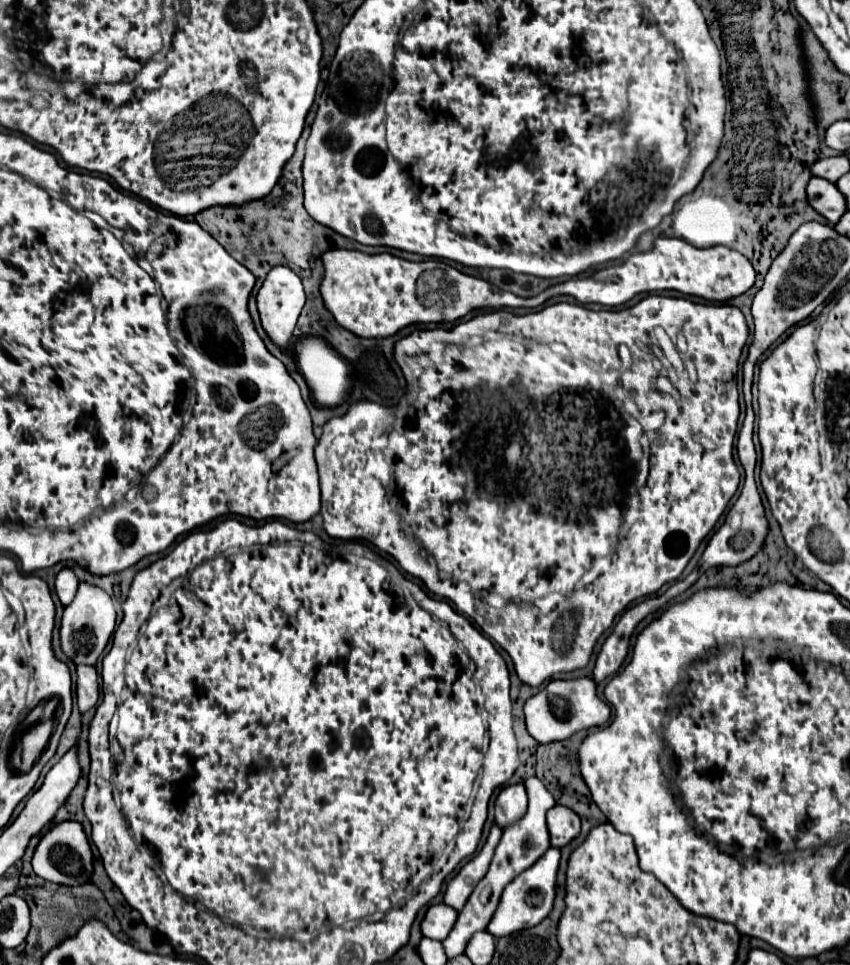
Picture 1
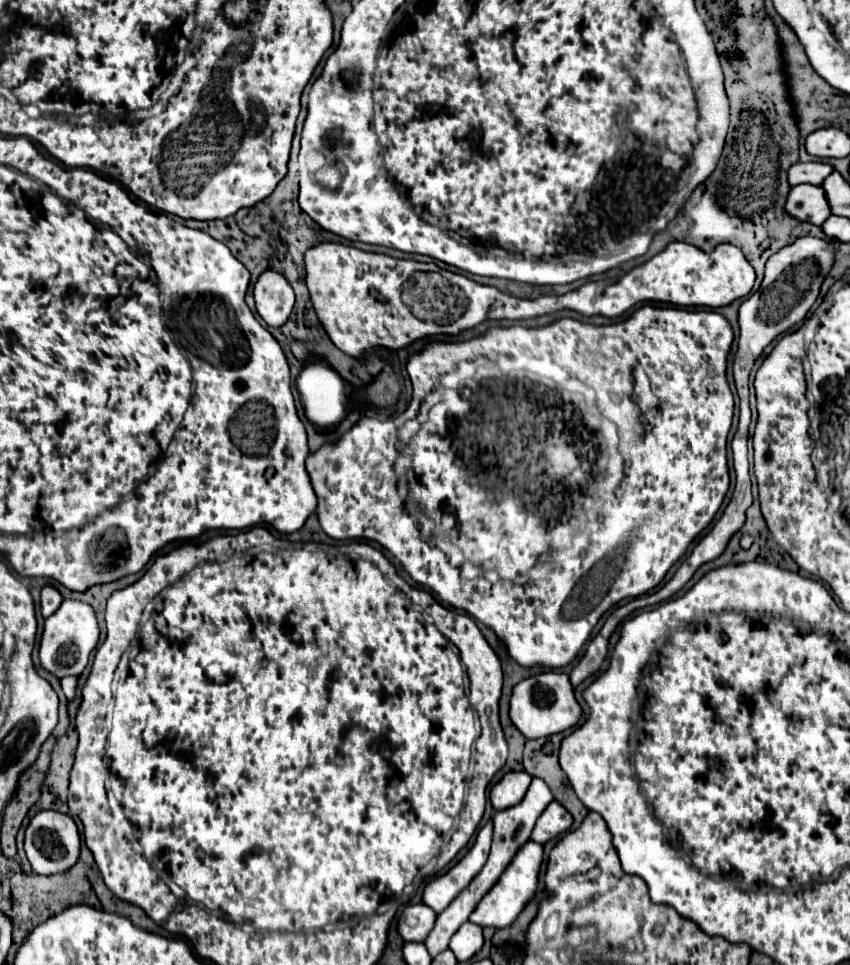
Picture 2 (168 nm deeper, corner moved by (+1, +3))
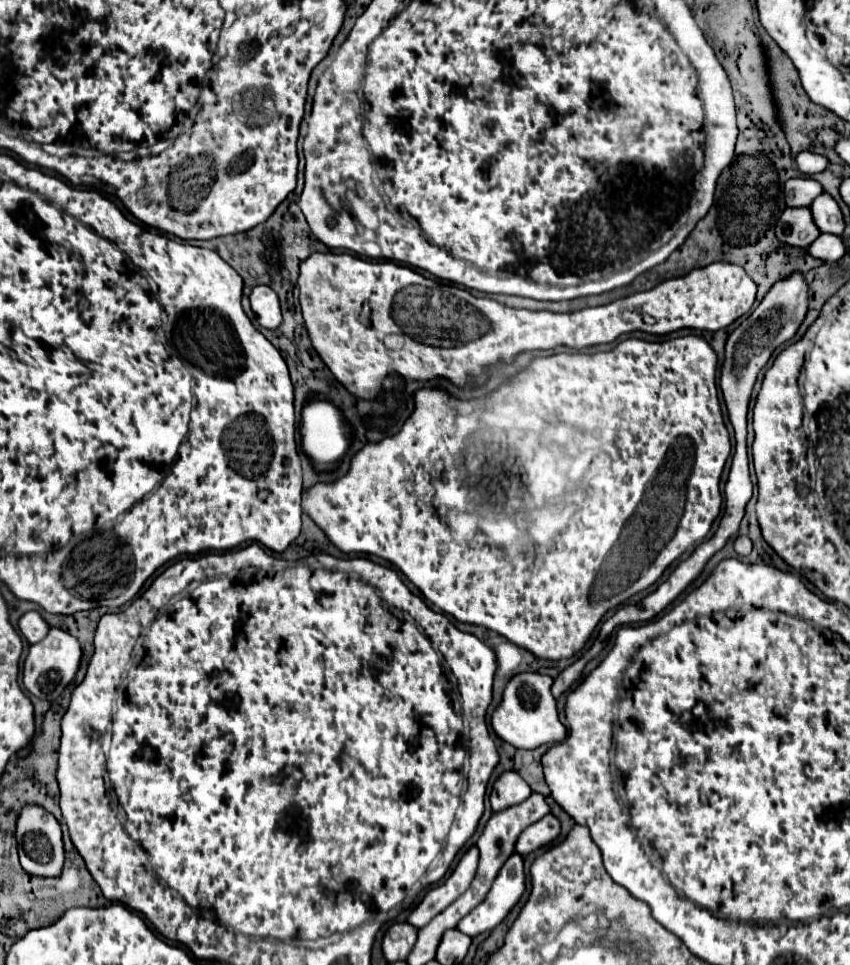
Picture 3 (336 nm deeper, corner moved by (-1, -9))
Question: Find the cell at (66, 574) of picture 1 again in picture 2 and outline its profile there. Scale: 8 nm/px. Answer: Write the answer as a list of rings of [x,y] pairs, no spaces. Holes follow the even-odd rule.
[[[44,586],[44,588],[42,588],[42,598],[40,598],[42,614],[44,614],[44,616],[54,614],[54,612],[60,608],[62,600],[64,600],[64,598],[62,598],[62,594],[60,594],[54,586]]]

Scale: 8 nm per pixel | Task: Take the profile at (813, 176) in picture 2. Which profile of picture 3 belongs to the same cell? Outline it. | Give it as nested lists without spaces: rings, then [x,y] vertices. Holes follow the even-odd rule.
[[[792,178],[784,184],[784,202],[788,208],[810,206],[818,194],[822,194],[822,186],[812,178]]]

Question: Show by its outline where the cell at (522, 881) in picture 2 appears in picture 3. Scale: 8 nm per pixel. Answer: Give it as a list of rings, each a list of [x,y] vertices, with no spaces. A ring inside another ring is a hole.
[[[512,854],[500,868],[498,876],[494,878],[486,898],[470,914],[466,914],[456,928],[466,936],[478,936],[490,932],[506,918],[512,906],[520,900],[524,888],[526,886],[524,886],[522,856]]]

